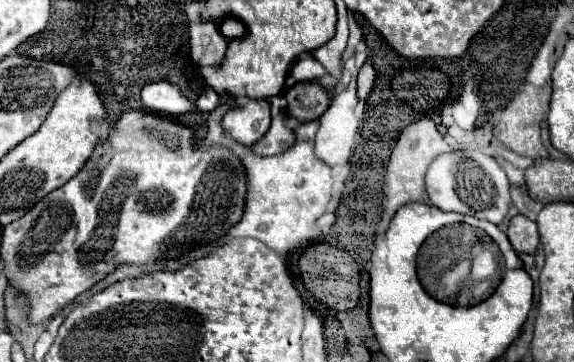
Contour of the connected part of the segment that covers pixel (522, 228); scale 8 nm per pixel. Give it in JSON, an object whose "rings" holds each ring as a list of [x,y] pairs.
{"rings":[[[515,215],[511,219],[511,225],[507,229],[507,237],[517,253],[521,253],[521,251],[535,253],[535,249],[539,245],[537,225],[533,221],[529,221],[525,215]]]}

